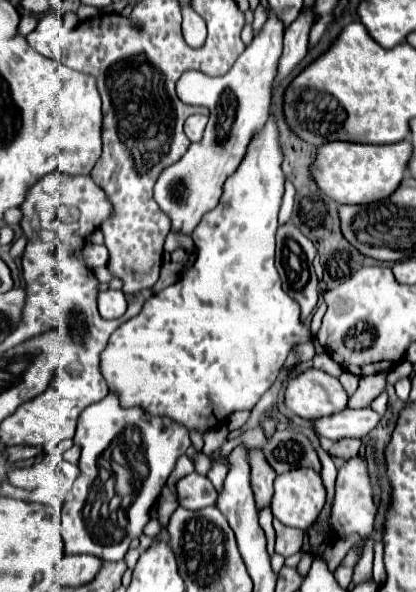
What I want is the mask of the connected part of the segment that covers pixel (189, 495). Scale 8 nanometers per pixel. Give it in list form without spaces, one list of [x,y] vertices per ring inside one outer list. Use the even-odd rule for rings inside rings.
[[[191,473],[177,483],[177,497],[179,497],[181,507],[199,511],[199,509],[215,505],[217,491],[207,477],[199,473]]]

